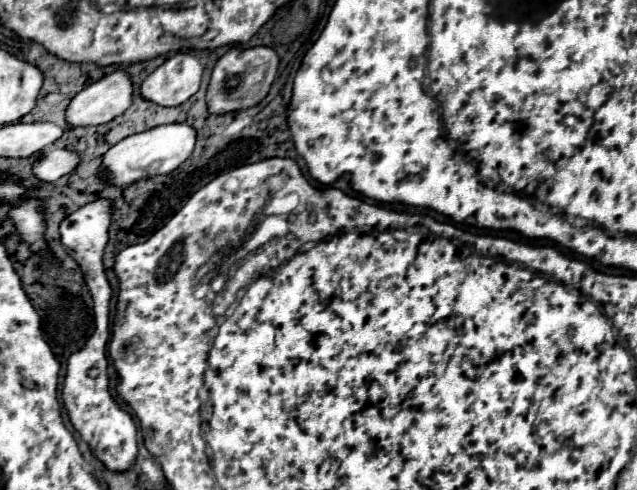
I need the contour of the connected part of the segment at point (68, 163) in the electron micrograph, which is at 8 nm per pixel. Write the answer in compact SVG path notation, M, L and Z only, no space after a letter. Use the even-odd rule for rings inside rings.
M52 148L42 154L38 162L34 162L32 172L36 178L44 182L56 182L64 174L72 172L80 162L80 156L76 152L64 150L64 148Z

